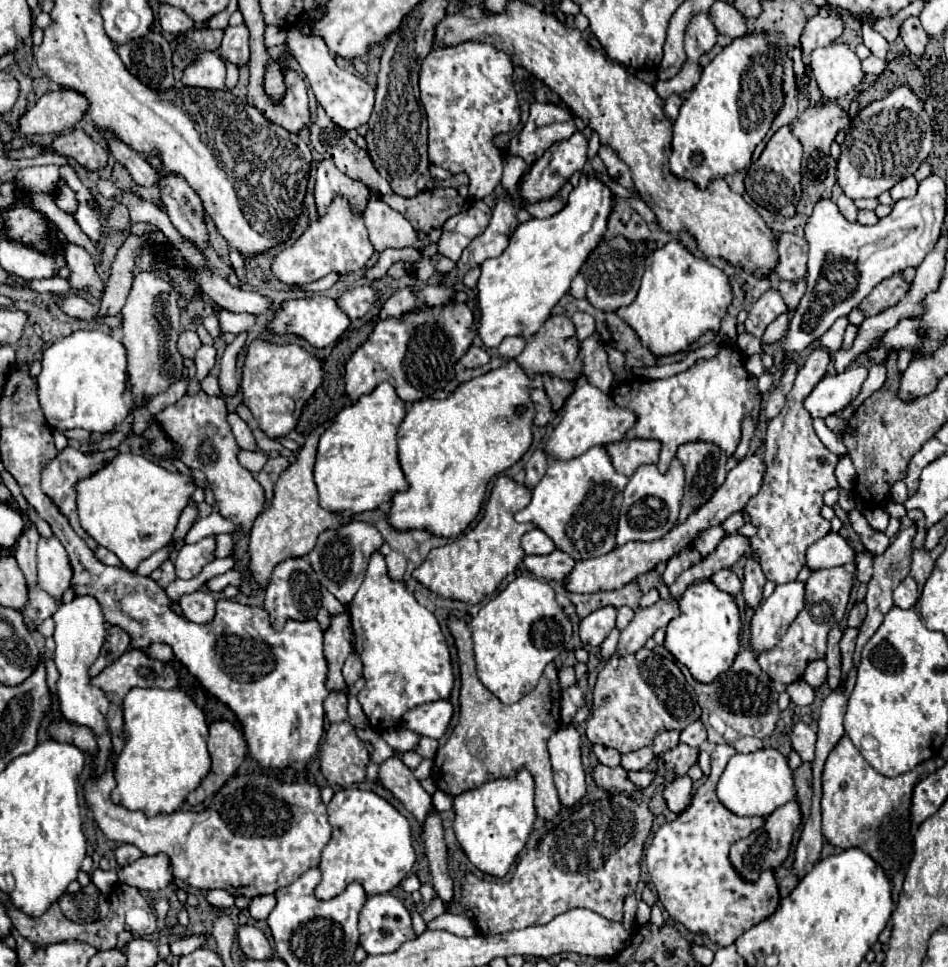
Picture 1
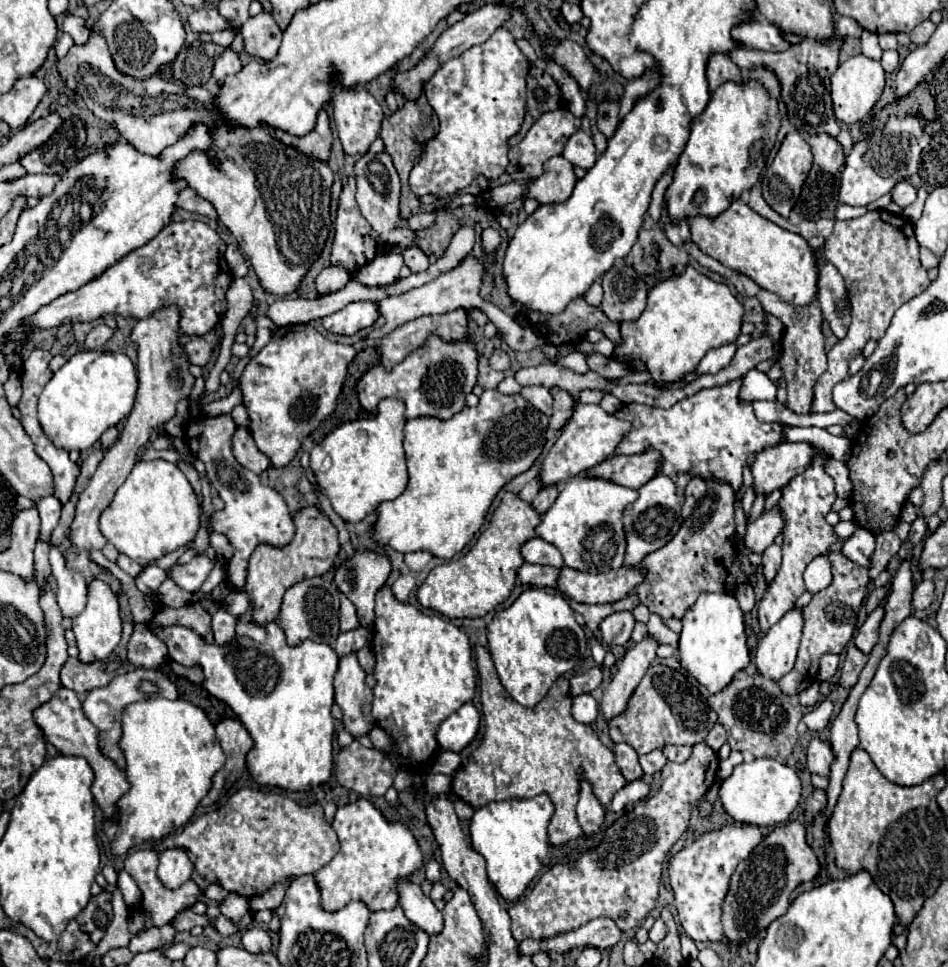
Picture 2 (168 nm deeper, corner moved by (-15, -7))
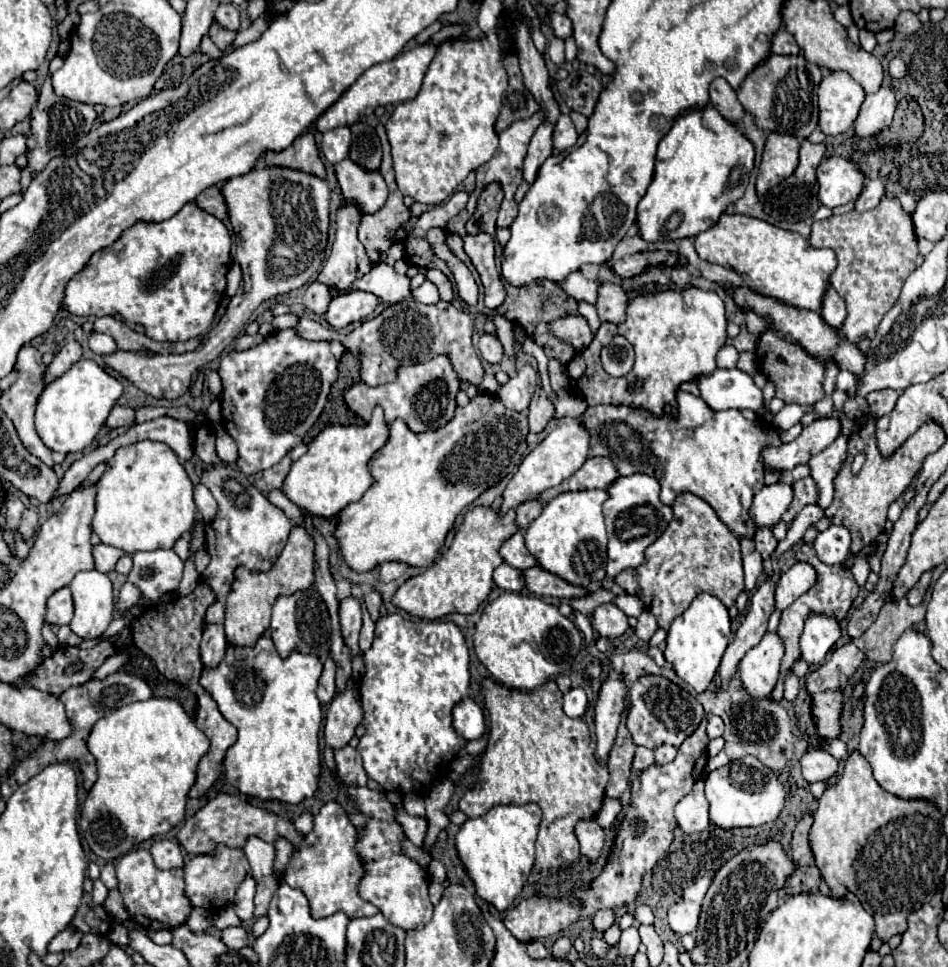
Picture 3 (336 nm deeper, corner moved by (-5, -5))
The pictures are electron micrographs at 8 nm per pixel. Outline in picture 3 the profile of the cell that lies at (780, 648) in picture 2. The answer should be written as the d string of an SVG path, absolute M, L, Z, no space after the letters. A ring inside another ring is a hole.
M766 633L762 641L752 647L740 661L740 677L746 691L756 697L768 697L776 685L780 661L784 657L784 643L778 633Z

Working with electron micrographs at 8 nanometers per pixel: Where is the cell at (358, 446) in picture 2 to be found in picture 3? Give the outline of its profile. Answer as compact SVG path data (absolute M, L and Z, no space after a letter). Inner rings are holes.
M376 407L374 413L372 413L372 419L358 427L358 425L328 425L310 445L308 445L308 451L306 455L302 455L298 461L292 463L292 469L288 473L288 477L284 479L284 485L282 485L282 493L294 501L298 507L314 513L314 515L320 515L320 517L336 517L340 515L340 511L344 507L348 507L350 503L358 501L372 485L374 485L374 477L370 475L370 459L374 457L376 451L380 451L386 443L388 443L388 437L390 437L390 429L388 429L388 423L384 421L384 411L382 407Z

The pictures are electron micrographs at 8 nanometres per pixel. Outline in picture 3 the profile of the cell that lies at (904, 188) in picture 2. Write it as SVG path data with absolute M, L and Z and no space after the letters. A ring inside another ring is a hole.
M870 179L862 191L862 195L856 201L856 211L868 211L878 205L878 201L886 195L886 185L882 179Z

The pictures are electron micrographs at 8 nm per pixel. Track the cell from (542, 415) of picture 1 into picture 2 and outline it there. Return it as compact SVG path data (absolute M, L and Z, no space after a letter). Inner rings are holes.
M528 385L528 387L522 387L520 395L522 395L530 405L534 405L538 411L542 411L544 415L552 415L552 395L548 393L546 387Z

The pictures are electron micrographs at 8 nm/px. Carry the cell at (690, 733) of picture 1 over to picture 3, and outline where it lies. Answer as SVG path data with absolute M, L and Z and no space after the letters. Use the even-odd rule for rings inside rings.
M708 715L706 733L708 733L708 737L710 737L710 739L720 737L720 735L724 733L724 723L722 723L722 719L720 719L720 717L716 717L716 715Z

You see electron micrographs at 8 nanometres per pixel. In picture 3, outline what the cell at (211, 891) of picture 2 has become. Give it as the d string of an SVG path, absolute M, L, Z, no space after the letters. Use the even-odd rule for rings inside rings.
M218 847L216 855L196 855L188 865L184 865L186 875L186 895L194 907L202 907L210 913L216 913L224 905L232 905L238 885L248 875L250 865L242 849Z

